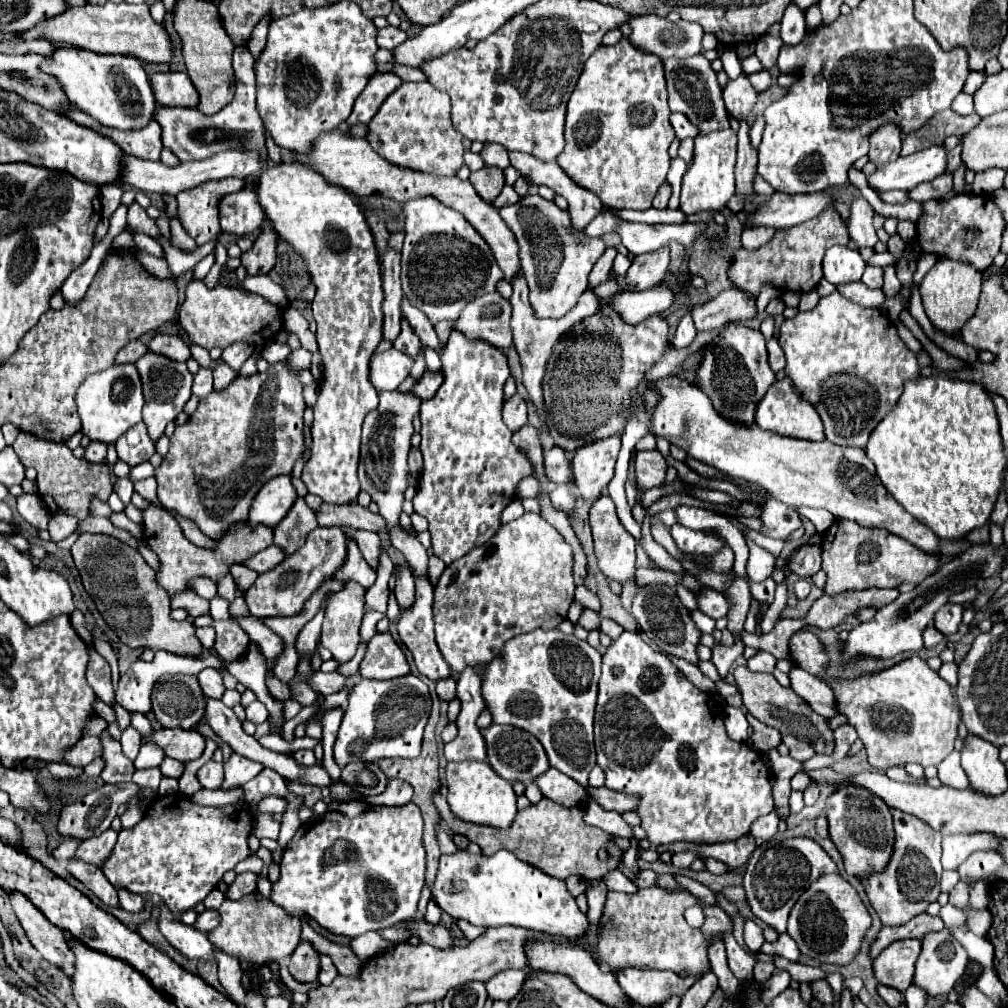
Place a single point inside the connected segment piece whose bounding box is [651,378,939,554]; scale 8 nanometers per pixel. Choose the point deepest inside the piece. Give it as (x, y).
(798, 473)

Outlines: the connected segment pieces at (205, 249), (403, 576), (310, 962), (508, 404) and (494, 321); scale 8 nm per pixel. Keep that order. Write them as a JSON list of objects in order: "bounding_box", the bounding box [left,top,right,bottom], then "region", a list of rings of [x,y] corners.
[{"bounding_box":[159,236,217,277],"region":[[[161,236],[159,243],[163,246],[166,260],[175,277],[191,270],[199,261],[214,250],[217,238],[199,246],[194,252],[186,254],[170,245],[170,242]]]},{"bounding_box":[395,566,415,610],"region":[[[407,566],[399,568],[397,574],[397,586],[395,586],[395,596],[401,606],[401,610],[407,610],[415,602],[415,584],[413,584],[413,574],[407,570]]]},{"bounding_box":[289,942,319,982],"region":[[[301,942],[291,954],[289,972],[297,982],[315,982],[319,974],[319,954],[313,950],[311,944]]]},{"bounding_box":[503,394,527,432],"region":[[[513,394],[511,398],[505,400],[503,422],[513,432],[519,430],[519,426],[525,426],[527,424],[527,402],[519,394]]]},{"bounding_box":[451,292,513,352],"region":[[[497,292],[485,294],[463,308],[461,316],[451,324],[451,330],[461,332],[469,340],[483,340],[507,352],[513,344],[509,318],[511,304]]]}]

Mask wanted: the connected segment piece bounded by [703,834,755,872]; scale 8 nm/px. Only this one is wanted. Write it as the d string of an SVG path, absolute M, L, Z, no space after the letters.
M747 834L747 836L743 836L739 840L731 840L731 842L707 844L707 846L703 846L703 856L711 856L711 858L723 862L727 866L727 870L733 872L749 860L753 850L755 850L755 838Z

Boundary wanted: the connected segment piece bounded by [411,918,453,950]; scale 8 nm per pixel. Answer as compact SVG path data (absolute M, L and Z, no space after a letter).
M415 918L415 926L411 926L411 934L419 936L421 942L425 944L431 944L435 948L441 948L441 950L447 950L453 946L453 938L451 938L451 932L437 924L437 926L427 926L427 922L423 918Z

